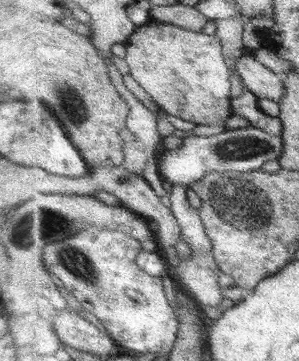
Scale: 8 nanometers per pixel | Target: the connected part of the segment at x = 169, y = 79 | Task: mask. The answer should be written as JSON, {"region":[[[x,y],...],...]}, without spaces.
{"region":[[[157,23],[142,26],[126,42],[126,60],[135,80],[154,98],[166,113],[196,125],[221,126],[226,129],[228,120],[235,114],[233,99],[233,73],[220,36],[191,31],[172,24]]]}

